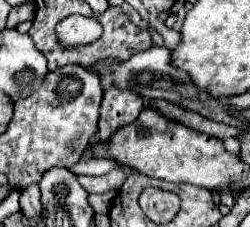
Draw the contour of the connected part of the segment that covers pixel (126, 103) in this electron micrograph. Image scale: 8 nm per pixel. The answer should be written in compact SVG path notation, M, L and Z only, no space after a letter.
M108 84L104 88L104 100L102 100L102 110L100 110L98 140L110 142L116 130L132 124L138 118L142 104L144 100L138 98L138 94L130 90L118 90L116 86Z

